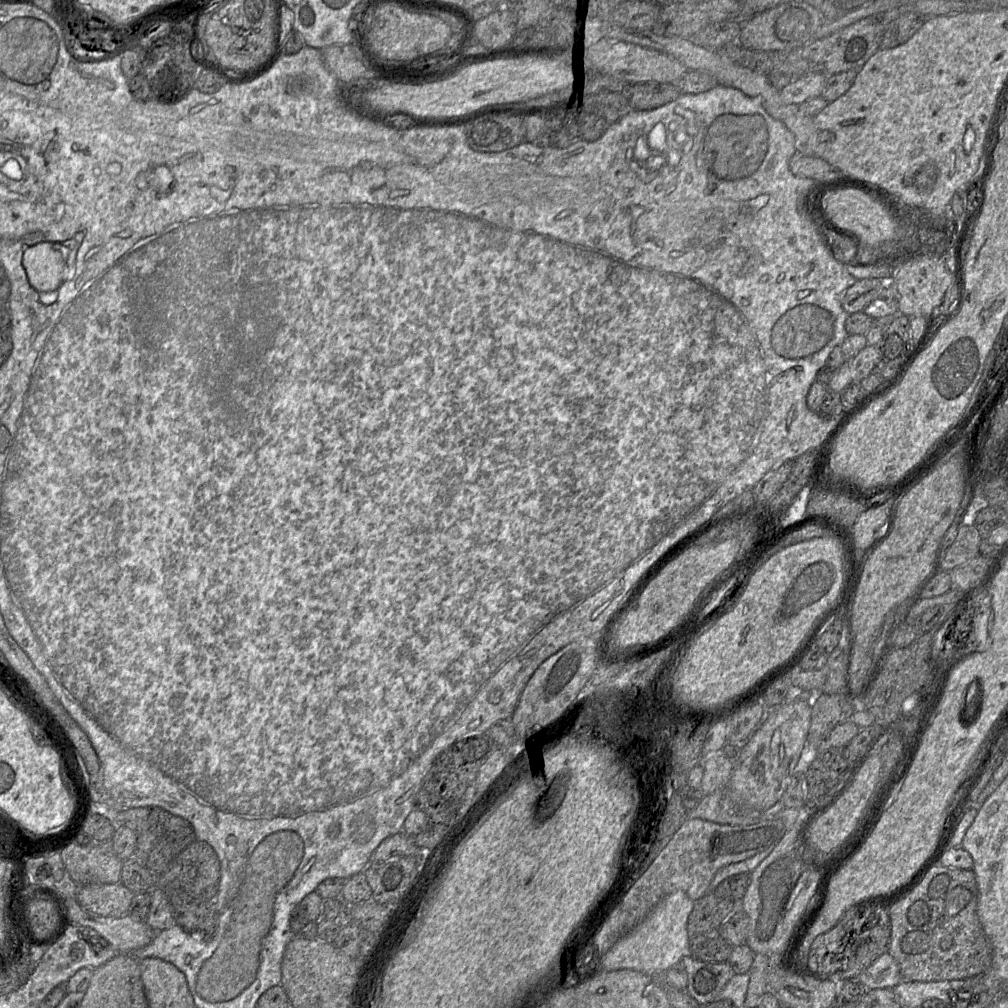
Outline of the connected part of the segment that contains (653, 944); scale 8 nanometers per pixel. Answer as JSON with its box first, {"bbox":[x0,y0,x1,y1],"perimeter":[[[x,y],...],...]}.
{"bbox":[601,891,694,974],"perimeter":[[[683,891],[665,896],[631,932],[620,938],[601,958],[602,971],[634,970],[646,974],[665,973],[690,954],[688,917],[694,901]]]}

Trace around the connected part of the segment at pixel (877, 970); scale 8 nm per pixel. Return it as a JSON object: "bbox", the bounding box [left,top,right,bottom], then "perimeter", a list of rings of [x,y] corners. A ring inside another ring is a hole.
{"bbox":[857,953,903,990],"perimeter":[[[890,953],[878,957],[857,980],[868,990],[894,988],[903,981],[898,963]]]}

